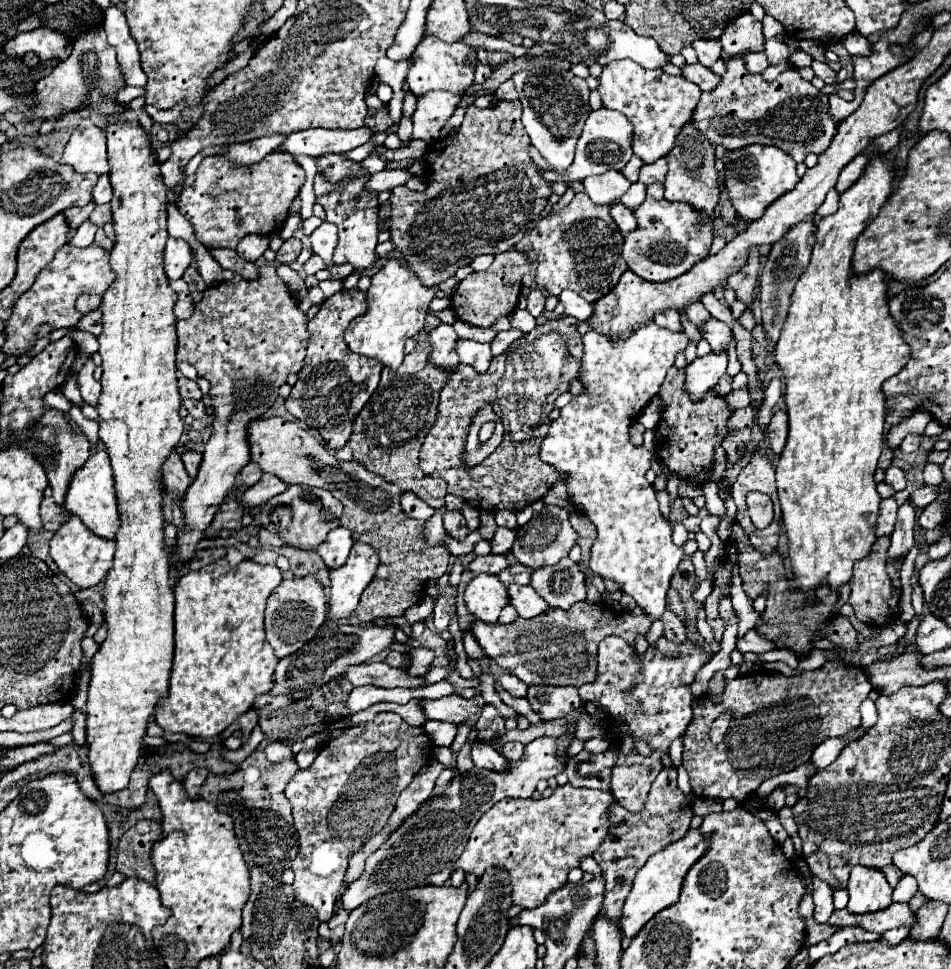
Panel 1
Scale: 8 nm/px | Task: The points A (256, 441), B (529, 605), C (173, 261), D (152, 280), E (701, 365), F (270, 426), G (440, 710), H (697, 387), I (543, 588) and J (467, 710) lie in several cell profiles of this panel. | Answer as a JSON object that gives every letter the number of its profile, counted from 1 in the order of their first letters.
{"A":1,"B":2,"C":3,"D":4,"E":5,"F":1,"G":6,"H":5,"I":7,"J":6}

